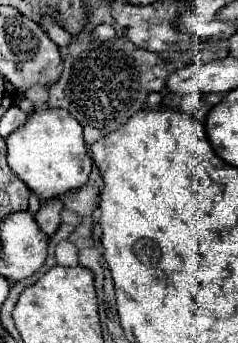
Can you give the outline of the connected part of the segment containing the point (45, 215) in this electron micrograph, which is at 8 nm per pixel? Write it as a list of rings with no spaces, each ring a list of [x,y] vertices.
[[[48,201],[48,205],[40,205],[40,211],[36,213],[36,221],[40,225],[40,229],[46,235],[52,235],[58,225],[60,225],[60,211],[62,211],[62,201]]]

